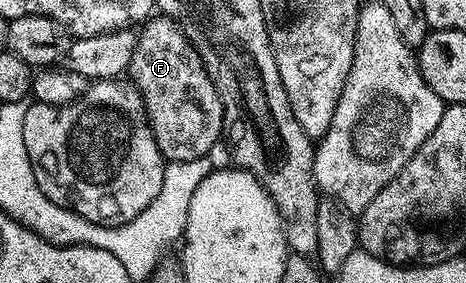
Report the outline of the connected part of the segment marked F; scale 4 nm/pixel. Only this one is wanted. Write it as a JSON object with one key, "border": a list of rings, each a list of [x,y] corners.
{"border":[[[150,17],[137,31],[137,48],[129,62],[127,72],[137,92],[141,94],[141,101],[145,106],[145,116],[153,130],[155,141],[161,150],[161,156],[166,161],[178,163],[179,161],[195,161],[199,157],[209,155],[217,139],[222,138],[225,126],[225,106],[221,104],[219,93],[199,57],[180,27],[168,17]]]}

